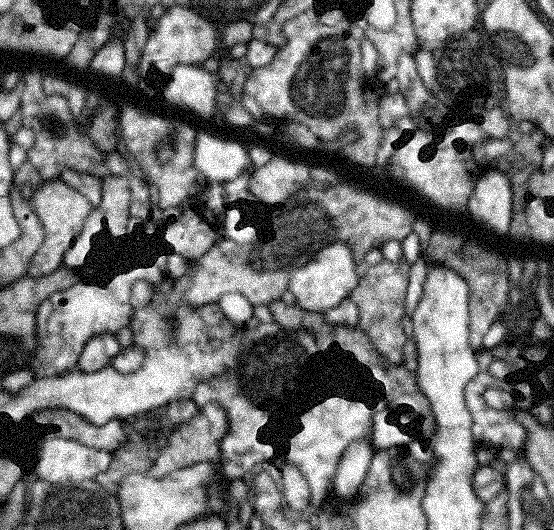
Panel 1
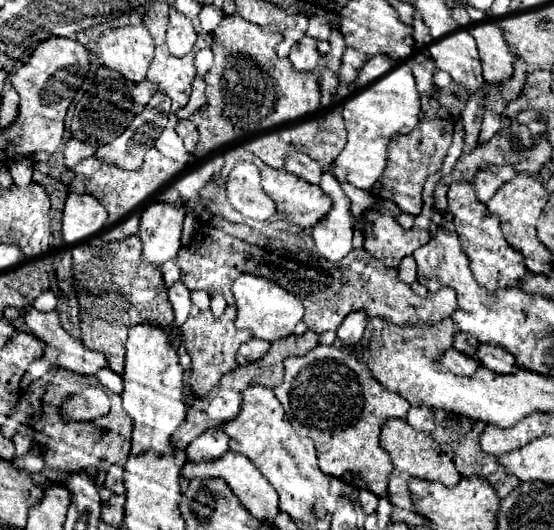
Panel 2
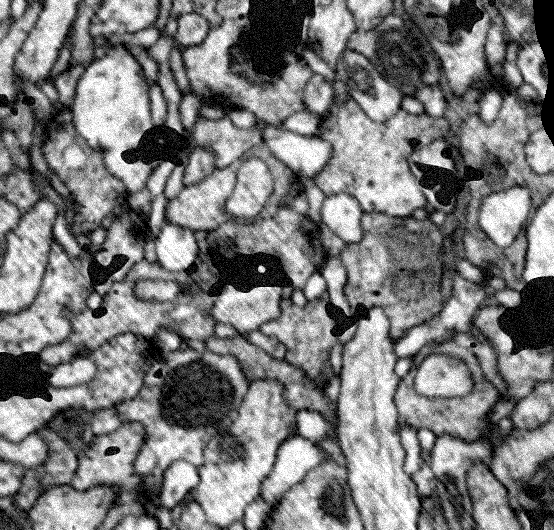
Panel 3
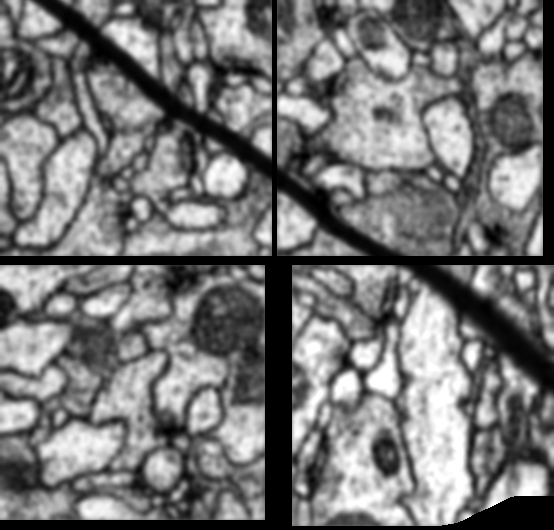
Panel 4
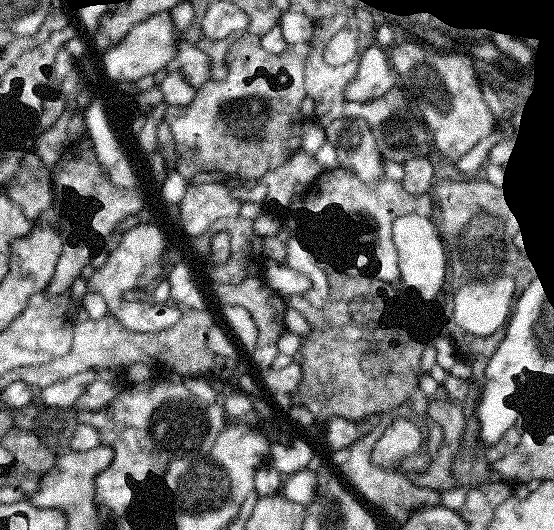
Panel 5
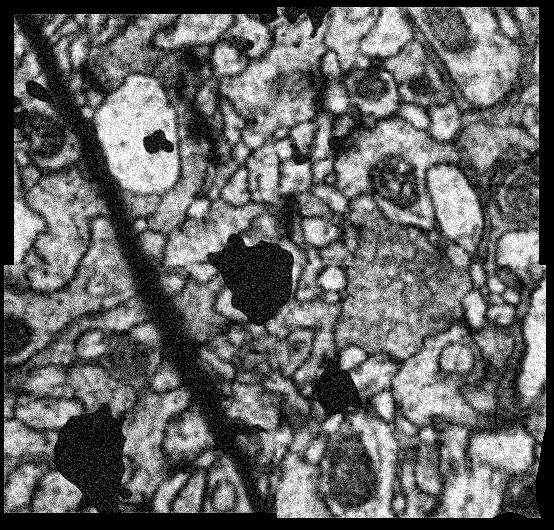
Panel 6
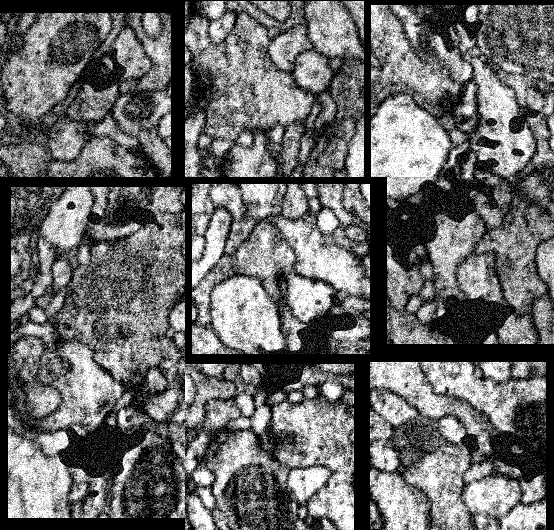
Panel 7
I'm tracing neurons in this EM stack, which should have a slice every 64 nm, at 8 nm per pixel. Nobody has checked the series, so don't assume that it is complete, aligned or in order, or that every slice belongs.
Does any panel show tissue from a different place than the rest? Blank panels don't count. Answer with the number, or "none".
none

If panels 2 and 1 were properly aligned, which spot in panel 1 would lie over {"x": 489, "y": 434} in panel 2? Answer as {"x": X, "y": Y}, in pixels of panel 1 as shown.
{"x": 114, "y": 432}

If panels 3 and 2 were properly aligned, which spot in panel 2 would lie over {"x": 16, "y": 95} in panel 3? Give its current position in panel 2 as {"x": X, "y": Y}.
{"x": 477, "y": 81}

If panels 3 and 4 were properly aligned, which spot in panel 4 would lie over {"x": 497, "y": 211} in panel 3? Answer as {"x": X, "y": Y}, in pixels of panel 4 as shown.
{"x": 510, "y": 172}

